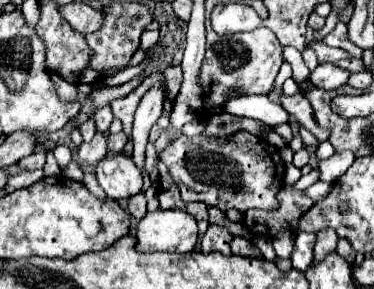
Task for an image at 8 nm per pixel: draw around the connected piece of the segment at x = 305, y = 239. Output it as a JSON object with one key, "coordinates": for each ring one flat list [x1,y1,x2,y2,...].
{"coordinates":[[298,232,296,234,296,242,294,242,294,250,292,250,292,266,300,272,306,270,306,266,312,262,312,248,314,248,314,242,316,242,316,236,314,234,308,234,308,232]]}

